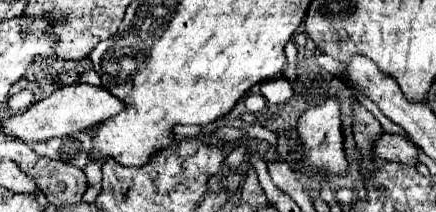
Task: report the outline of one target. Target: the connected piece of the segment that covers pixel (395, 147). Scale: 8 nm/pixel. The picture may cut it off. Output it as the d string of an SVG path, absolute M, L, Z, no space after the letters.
M381 134L381 138L375 140L375 156L385 162L401 162L401 164L415 166L419 164L417 154L419 154L419 148L405 136Z

